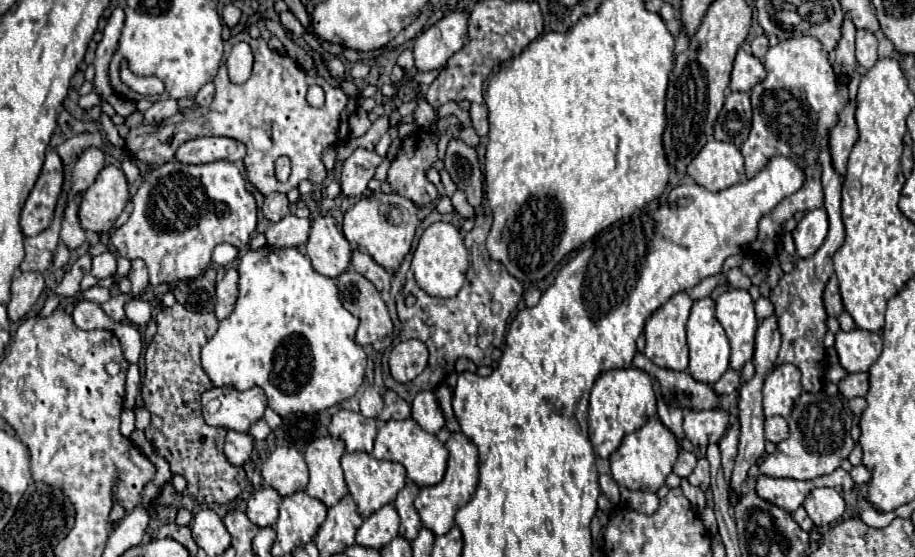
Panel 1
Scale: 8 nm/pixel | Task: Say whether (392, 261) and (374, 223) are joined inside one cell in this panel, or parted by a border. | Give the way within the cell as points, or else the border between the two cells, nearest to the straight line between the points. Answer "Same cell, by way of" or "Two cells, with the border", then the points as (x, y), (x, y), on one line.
Same cell, by way of (381, 244)

